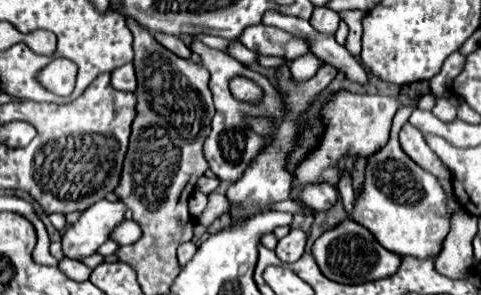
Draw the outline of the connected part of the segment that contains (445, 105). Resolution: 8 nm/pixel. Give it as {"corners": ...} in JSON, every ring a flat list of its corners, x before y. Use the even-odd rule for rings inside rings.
{"corners":[[437,98,437,106,433,108,433,114,443,120,443,122,453,122,457,120,457,112,455,112,455,106,447,100,447,98]]}

